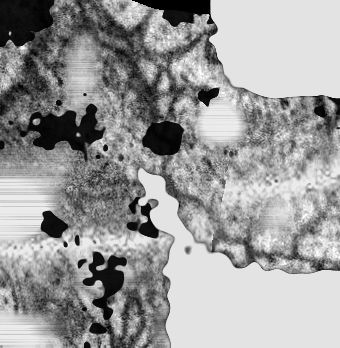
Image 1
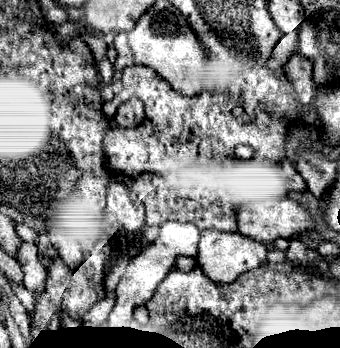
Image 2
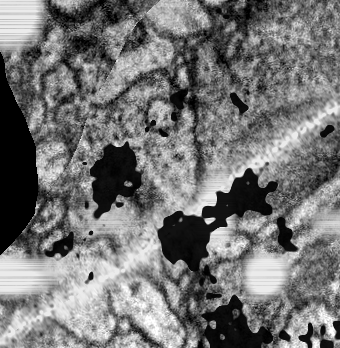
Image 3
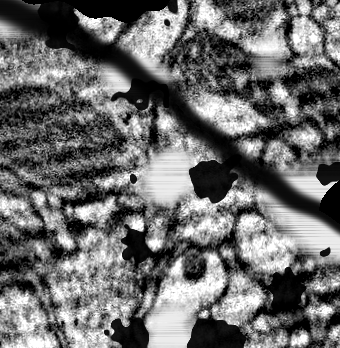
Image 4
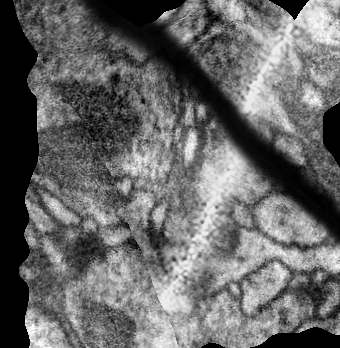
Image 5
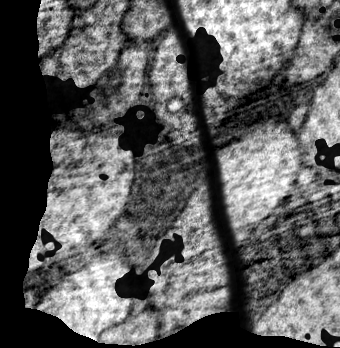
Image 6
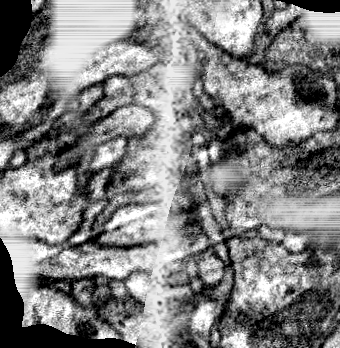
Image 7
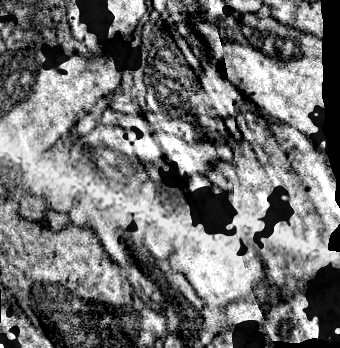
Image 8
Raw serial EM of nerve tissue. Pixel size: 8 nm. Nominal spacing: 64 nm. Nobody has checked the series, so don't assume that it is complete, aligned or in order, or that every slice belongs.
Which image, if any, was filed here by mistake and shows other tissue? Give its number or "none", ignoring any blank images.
6

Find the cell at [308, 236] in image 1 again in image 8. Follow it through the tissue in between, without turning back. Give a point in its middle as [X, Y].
[220, 278]

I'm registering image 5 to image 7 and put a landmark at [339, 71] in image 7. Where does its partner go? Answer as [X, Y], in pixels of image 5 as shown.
[60, 15]

